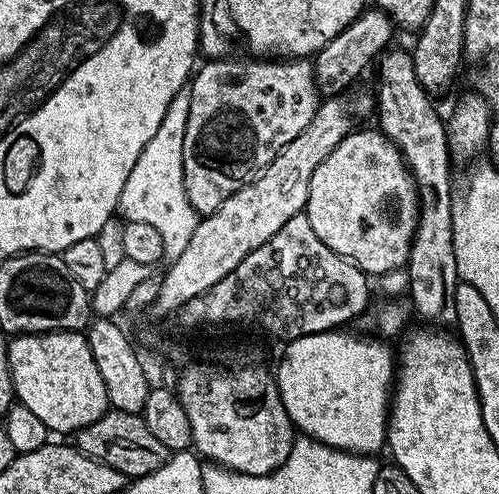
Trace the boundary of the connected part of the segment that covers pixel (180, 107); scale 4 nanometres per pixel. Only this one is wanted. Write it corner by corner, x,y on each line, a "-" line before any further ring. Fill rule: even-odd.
178,88
171,99
159,127
143,147
141,154
135,159
127,181
123,183
119,213
125,221
151,223
163,235
165,257
175,259
183,255
187,243
191,243
191,235
195,224
195,214
185,198
185,190
181,183
183,167
183,135
187,131
187,119
191,111
191,99
188,88

